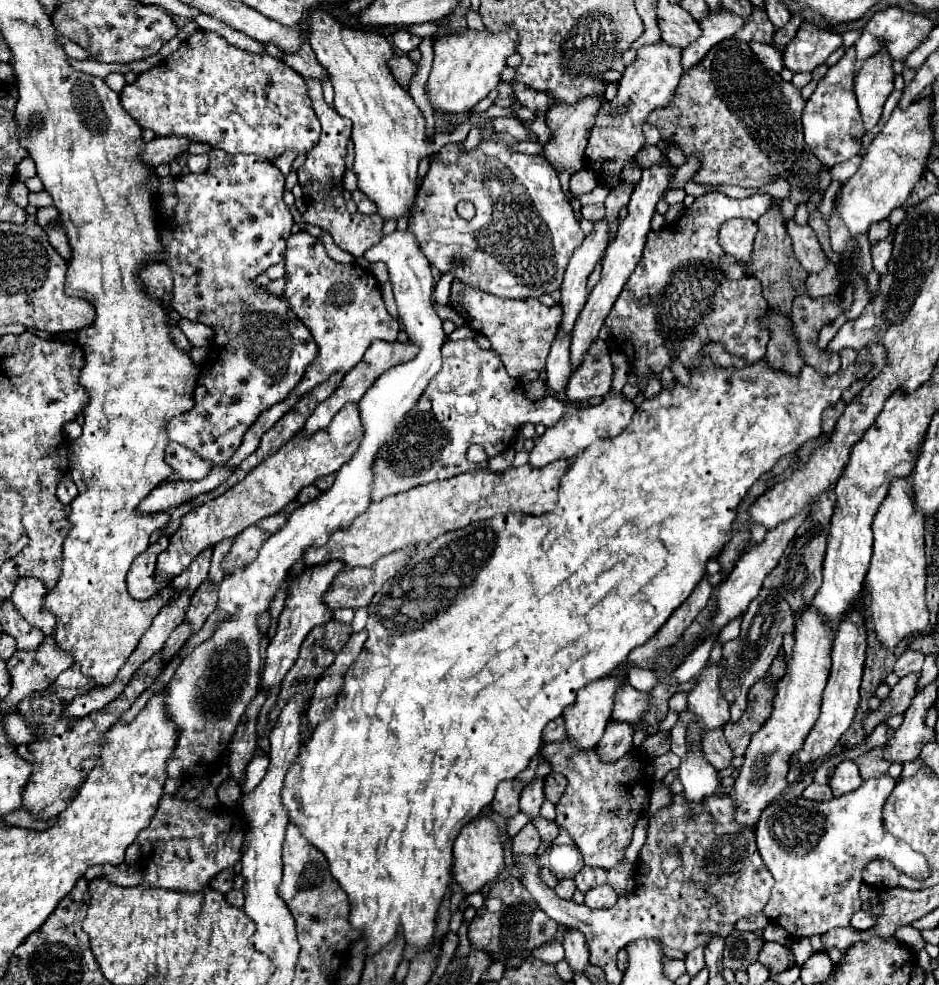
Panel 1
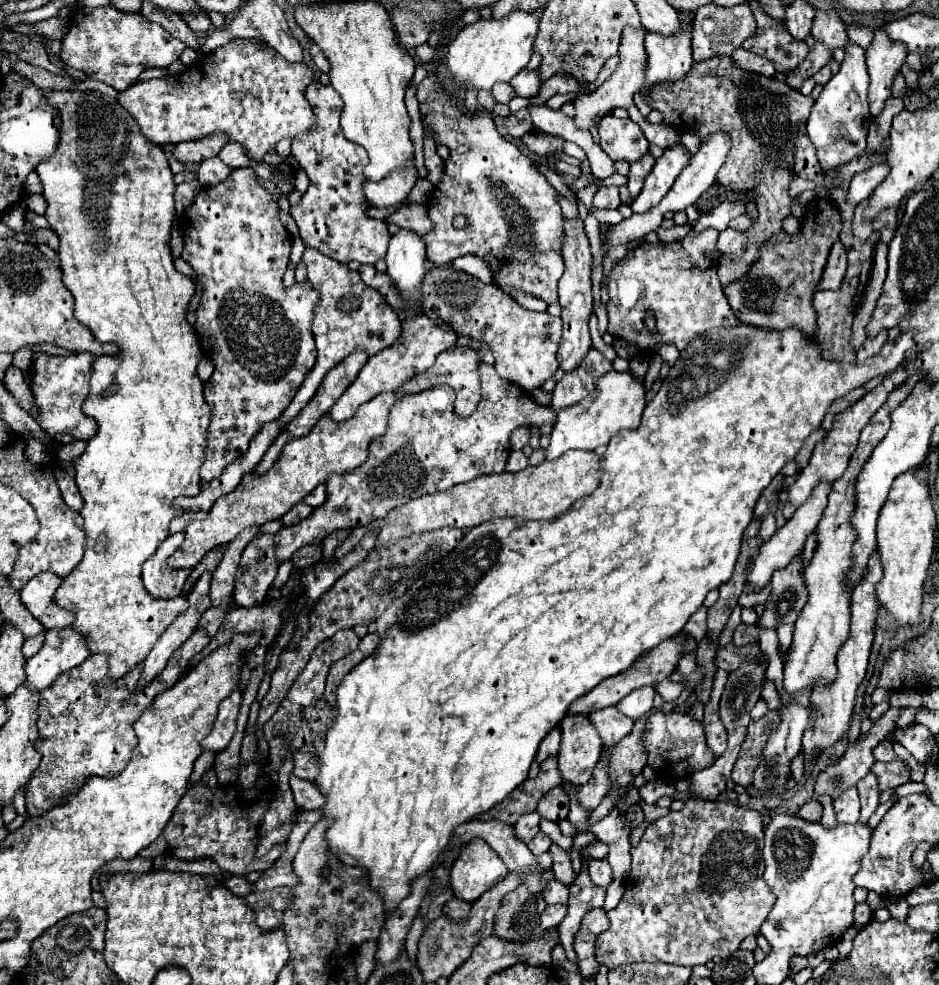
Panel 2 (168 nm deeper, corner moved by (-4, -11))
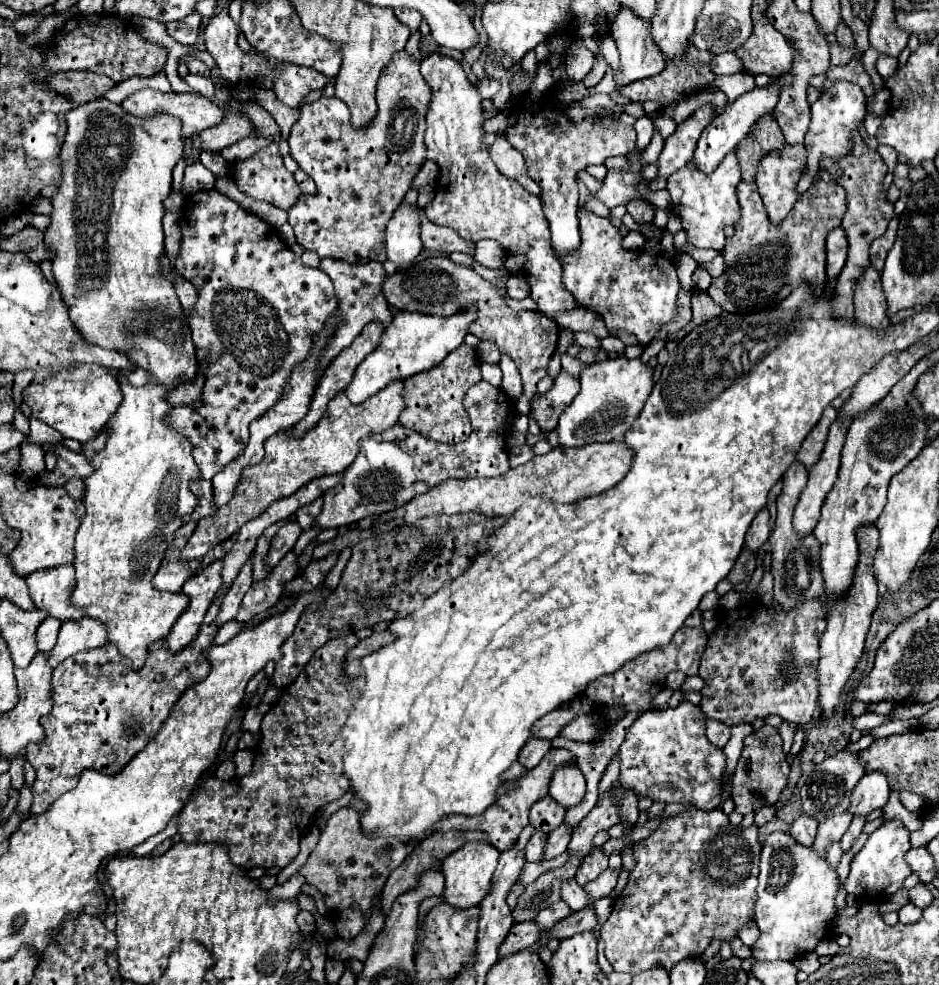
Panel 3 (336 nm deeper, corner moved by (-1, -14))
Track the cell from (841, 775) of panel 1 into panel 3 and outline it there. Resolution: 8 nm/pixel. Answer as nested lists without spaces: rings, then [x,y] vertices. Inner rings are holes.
[[[846,810],[844,814],[836,814],[836,816],[826,818],[824,822],[820,822],[820,826],[818,826],[818,836],[816,836],[816,842],[814,842],[814,850],[820,852],[820,854],[826,854],[828,842],[830,842],[830,840],[840,840],[842,834],[848,830],[852,818],[854,818],[854,816]]]

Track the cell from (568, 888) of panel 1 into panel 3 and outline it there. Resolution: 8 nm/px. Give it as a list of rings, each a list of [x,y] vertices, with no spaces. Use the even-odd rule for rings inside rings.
[[[532,920],[532,922],[520,922],[514,924],[510,934],[506,936],[504,944],[500,946],[500,956],[508,956],[508,954],[516,954],[518,950],[528,948],[532,942],[536,942],[540,938],[540,926]]]

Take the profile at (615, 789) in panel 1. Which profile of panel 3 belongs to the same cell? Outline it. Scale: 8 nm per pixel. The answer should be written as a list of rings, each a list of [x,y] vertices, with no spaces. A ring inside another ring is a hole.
[[[608,868],[596,880],[588,882],[588,886],[584,886],[584,892],[592,898],[592,902],[608,896],[614,890],[621,869],[613,871]]]

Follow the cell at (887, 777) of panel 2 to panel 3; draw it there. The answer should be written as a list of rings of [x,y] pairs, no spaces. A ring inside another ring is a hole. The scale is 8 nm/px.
[[[868,772],[860,778],[856,788],[852,790],[852,804],[850,812],[856,814],[870,814],[876,808],[882,808],[890,796],[890,782],[884,772]]]

